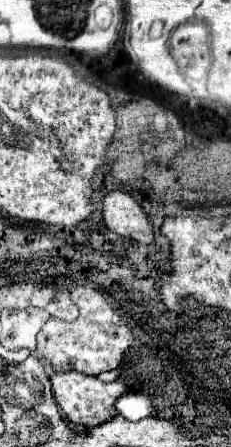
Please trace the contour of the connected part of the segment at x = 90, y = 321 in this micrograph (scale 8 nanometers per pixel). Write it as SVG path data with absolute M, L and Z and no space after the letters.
M79 286L71 292L71 300L79 308L79 318L73 322L49 318L41 332L37 334L37 348L35 358L39 362L49 362L55 366L55 372L81 372L81 374L99 374L105 370L117 368L117 364L123 360L123 354L127 352L129 344L133 342L133 336L121 316L115 314L115 310L107 304L101 292Z

